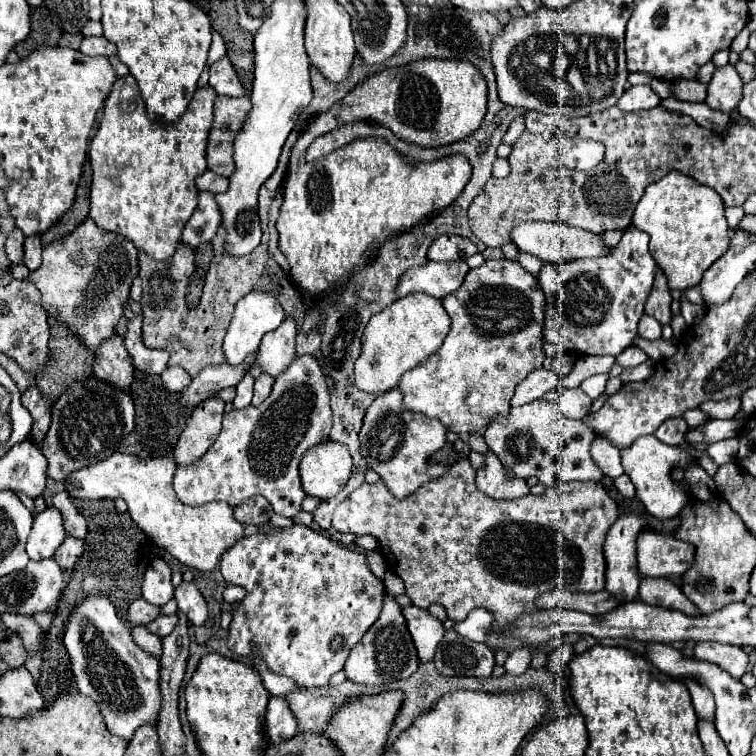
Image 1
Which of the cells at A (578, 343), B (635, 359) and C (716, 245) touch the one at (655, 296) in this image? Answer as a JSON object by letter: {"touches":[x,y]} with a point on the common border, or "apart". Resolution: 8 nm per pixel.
{"A":{"touches":[650,290]},"B":"apart","C":{"touches":[665,277]}}

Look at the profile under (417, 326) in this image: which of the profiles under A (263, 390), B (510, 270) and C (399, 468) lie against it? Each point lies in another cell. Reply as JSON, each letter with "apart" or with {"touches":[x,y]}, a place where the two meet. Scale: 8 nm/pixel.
{"A":"apart","B":{"touches":[438,347]},"C":{"touches":[386,391]}}

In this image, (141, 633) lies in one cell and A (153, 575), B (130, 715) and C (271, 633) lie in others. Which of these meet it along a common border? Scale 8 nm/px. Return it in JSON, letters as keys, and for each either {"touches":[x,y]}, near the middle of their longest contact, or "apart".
{"A":"apart","B":{"touches":[138,645]},"C":"apart"}

